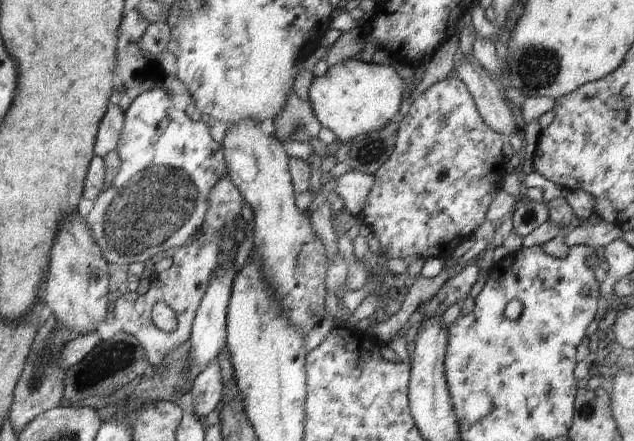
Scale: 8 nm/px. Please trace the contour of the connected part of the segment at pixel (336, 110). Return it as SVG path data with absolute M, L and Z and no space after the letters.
M348 59L330 67L323 77L315 77L308 95L314 115L322 128L330 129L338 141L348 143L361 135L380 131L392 120L396 120L400 113L404 91L404 81L392 66Z

